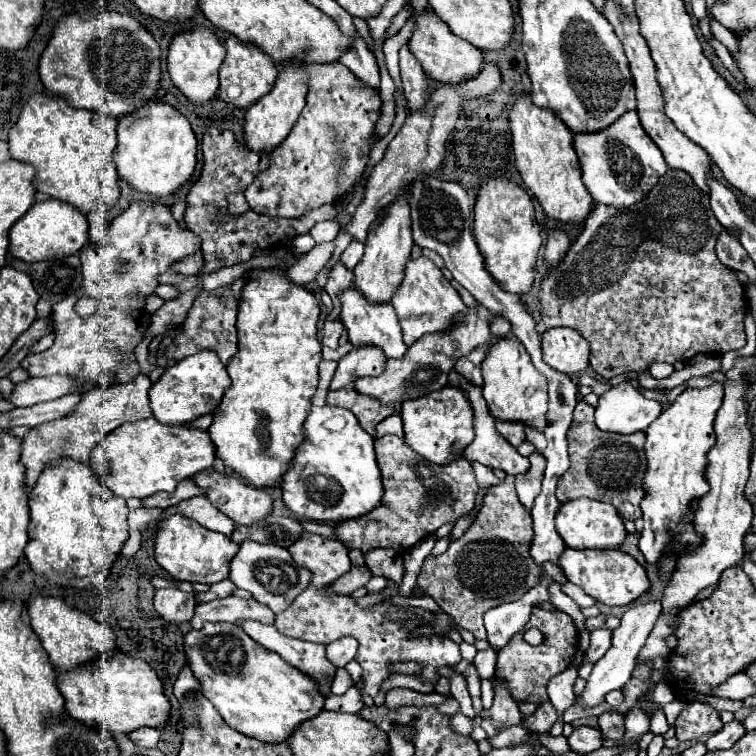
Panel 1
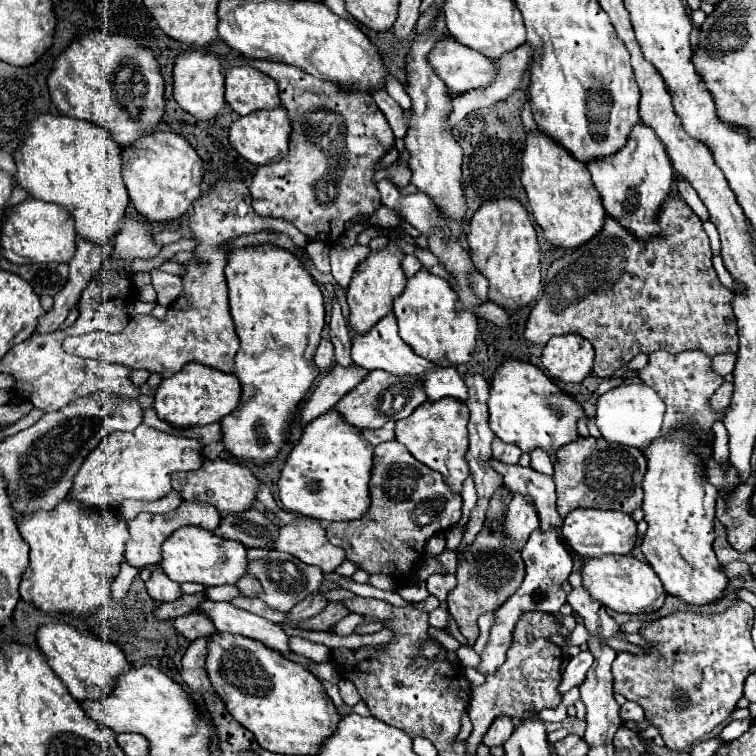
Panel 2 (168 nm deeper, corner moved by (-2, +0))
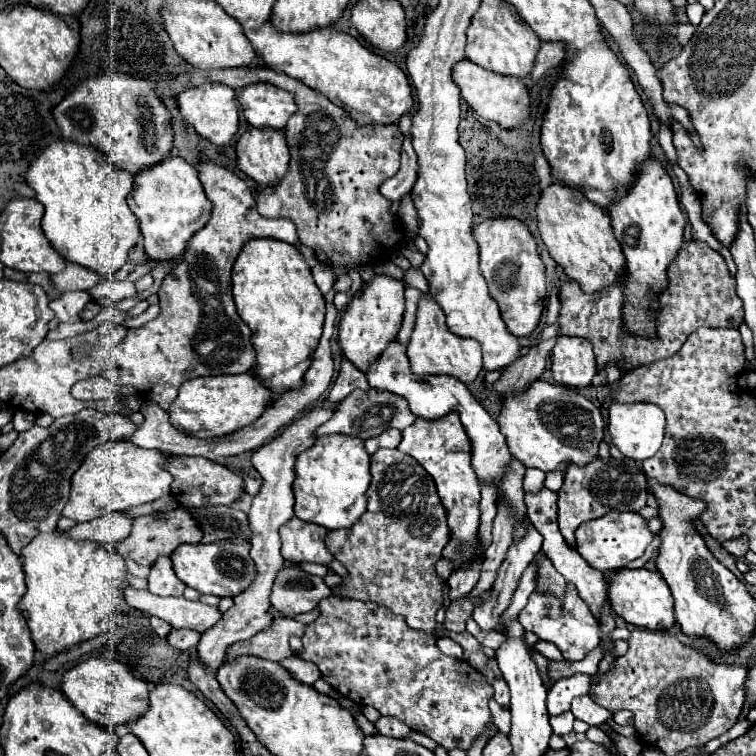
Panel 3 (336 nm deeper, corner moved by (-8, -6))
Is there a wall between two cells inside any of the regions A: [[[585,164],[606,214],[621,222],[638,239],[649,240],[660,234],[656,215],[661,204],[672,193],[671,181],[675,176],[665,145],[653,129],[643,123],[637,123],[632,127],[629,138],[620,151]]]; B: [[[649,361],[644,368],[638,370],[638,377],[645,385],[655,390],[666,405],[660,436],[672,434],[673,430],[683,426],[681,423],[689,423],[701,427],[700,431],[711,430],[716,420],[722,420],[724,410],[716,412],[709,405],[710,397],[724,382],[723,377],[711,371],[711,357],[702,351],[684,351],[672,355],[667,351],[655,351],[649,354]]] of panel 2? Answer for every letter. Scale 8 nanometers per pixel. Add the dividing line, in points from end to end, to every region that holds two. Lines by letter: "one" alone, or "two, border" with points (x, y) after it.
A: one
B: one

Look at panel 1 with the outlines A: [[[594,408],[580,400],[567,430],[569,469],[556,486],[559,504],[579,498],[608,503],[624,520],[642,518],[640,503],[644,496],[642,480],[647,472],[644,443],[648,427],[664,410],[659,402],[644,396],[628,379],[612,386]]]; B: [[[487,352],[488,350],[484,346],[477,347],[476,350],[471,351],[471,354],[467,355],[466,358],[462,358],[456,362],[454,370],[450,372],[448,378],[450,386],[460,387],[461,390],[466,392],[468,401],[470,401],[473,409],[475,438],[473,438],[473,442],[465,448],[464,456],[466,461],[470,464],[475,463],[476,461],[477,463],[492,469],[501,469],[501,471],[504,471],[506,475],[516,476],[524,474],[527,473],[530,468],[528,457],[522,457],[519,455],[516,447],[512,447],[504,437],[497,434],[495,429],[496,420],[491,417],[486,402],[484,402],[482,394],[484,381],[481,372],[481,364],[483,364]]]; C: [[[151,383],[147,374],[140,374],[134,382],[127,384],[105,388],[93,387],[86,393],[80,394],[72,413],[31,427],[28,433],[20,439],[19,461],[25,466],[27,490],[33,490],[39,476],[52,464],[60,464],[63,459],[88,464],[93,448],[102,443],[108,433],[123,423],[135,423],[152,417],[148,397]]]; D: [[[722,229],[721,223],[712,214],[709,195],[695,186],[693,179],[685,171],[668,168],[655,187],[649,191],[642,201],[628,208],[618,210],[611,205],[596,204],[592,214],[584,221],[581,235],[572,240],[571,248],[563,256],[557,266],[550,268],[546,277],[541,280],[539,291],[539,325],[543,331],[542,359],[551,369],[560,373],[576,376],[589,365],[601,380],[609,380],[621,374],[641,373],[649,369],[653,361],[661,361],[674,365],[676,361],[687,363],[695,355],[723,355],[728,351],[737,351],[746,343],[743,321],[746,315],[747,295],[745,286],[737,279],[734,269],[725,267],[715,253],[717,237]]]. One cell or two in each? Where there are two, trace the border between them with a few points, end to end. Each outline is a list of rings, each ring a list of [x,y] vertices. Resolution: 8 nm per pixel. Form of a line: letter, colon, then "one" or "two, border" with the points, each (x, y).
A: two, border (594, 408), (594, 424), (607, 433), (628, 434), (638, 431), (645, 432)
B: two, border (453, 370), (466, 382), (481, 387)
C: one
D: two, border (543, 330), (556, 326), (565, 326), (577, 330), (589, 343), (589, 364)

